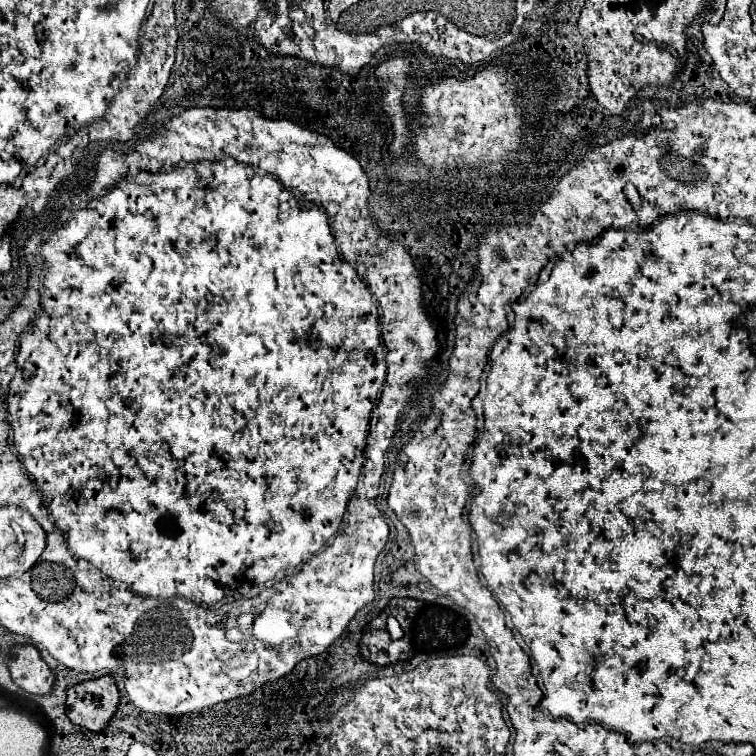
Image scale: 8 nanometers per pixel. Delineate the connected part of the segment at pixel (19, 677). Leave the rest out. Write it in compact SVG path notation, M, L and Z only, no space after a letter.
M17 645L5 659L13 681L33 695L49 695L55 685L53 669L31 645Z

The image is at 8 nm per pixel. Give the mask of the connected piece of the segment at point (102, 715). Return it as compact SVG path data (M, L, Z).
M111 675L83 681L67 691L67 715L75 725L101 733L113 719L119 699L121 695Z

